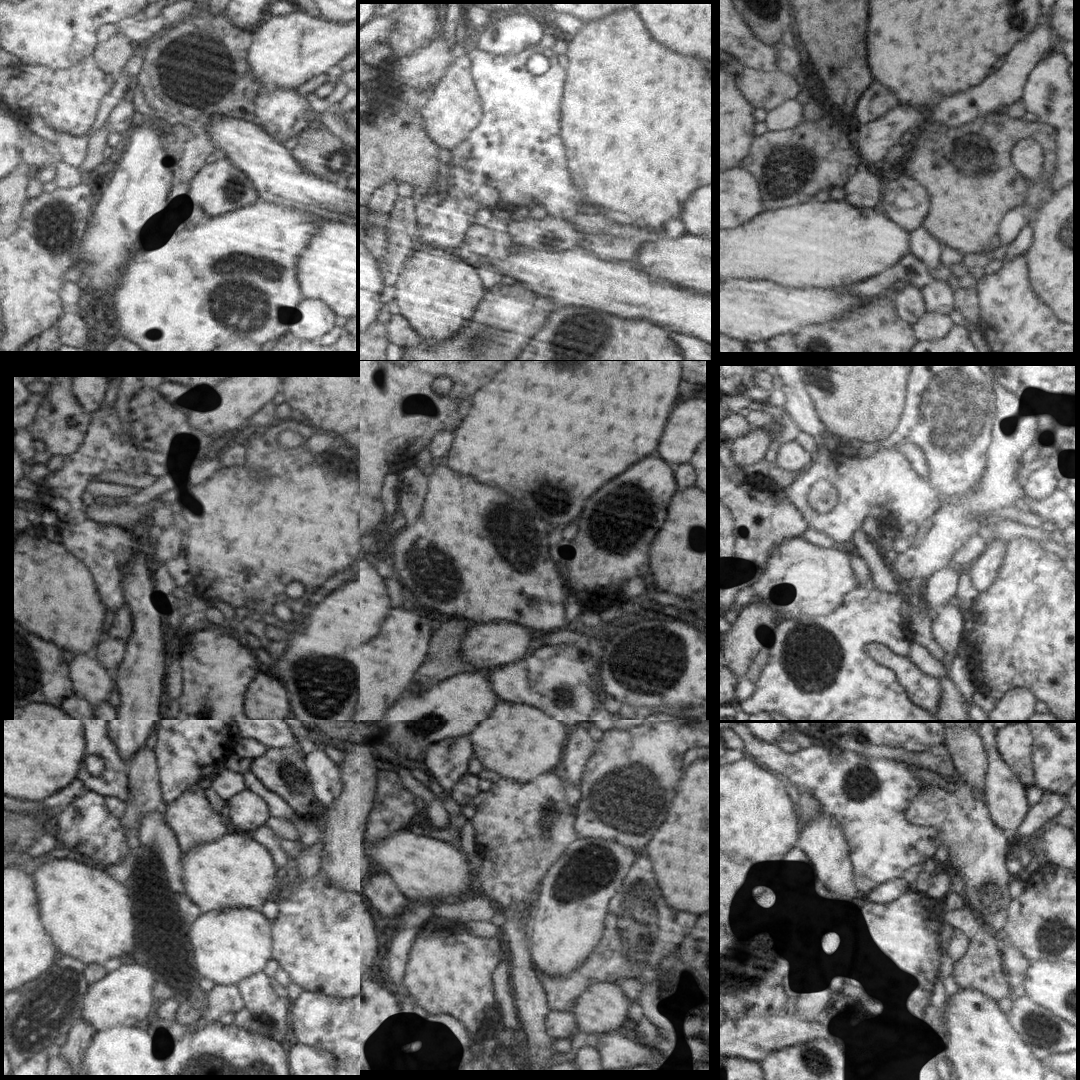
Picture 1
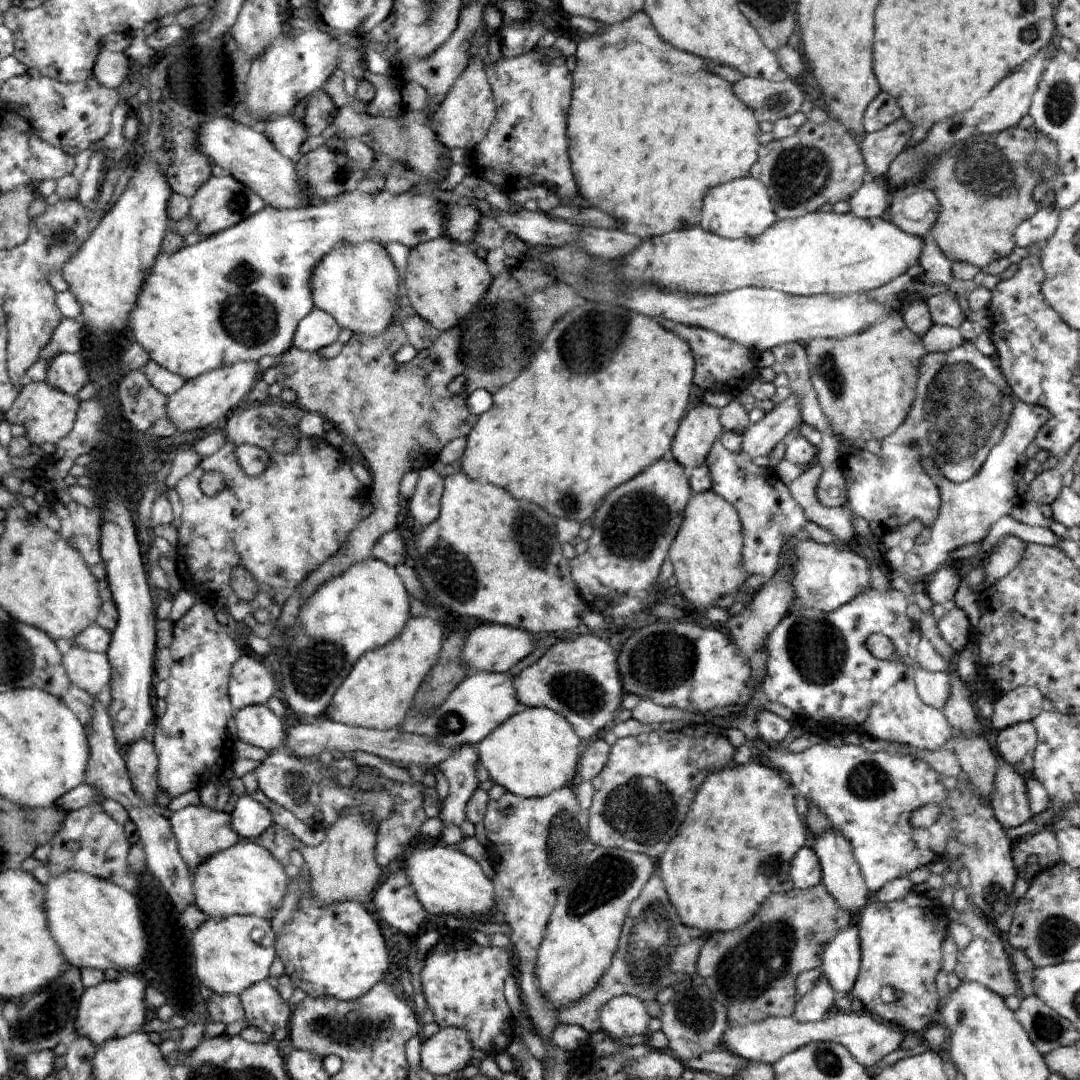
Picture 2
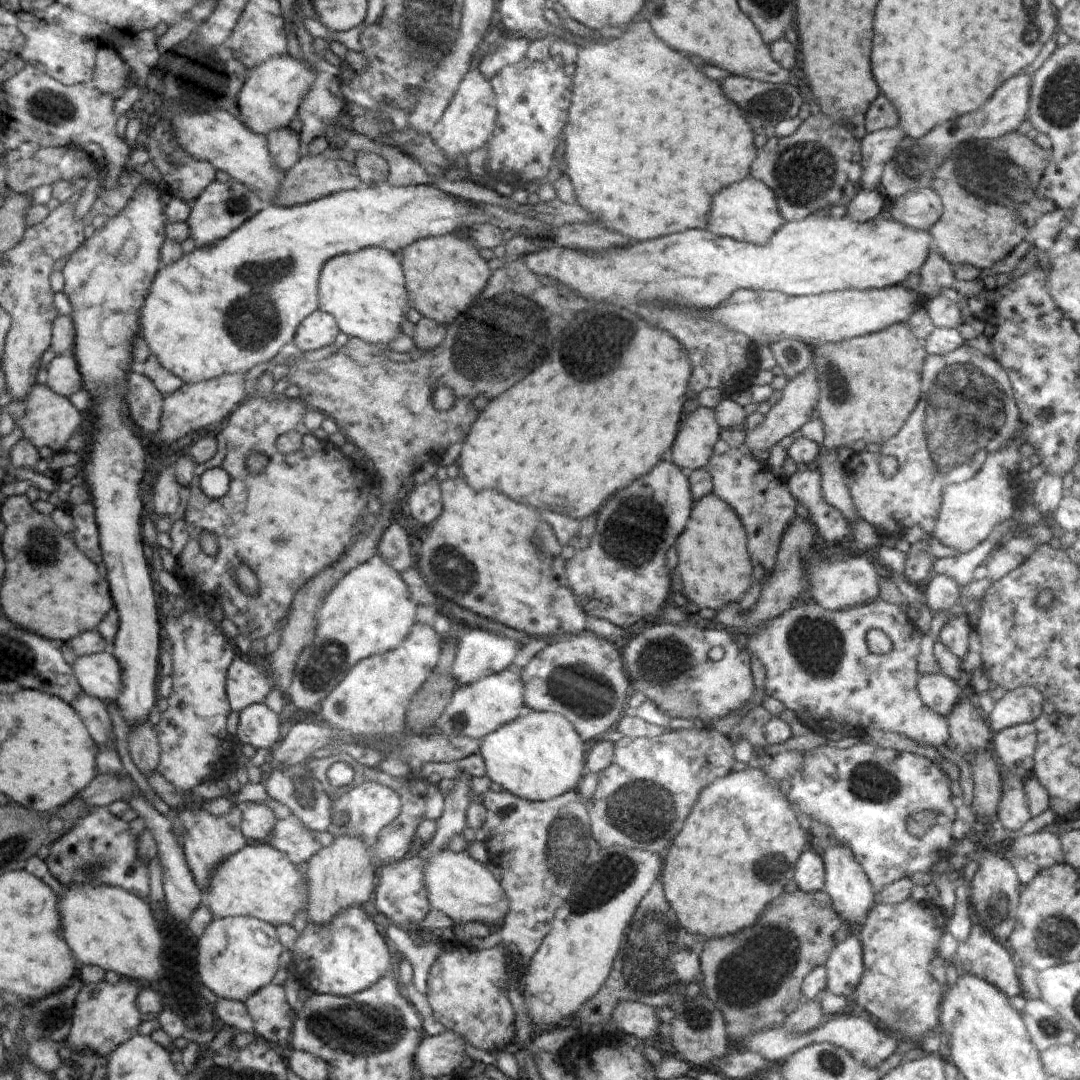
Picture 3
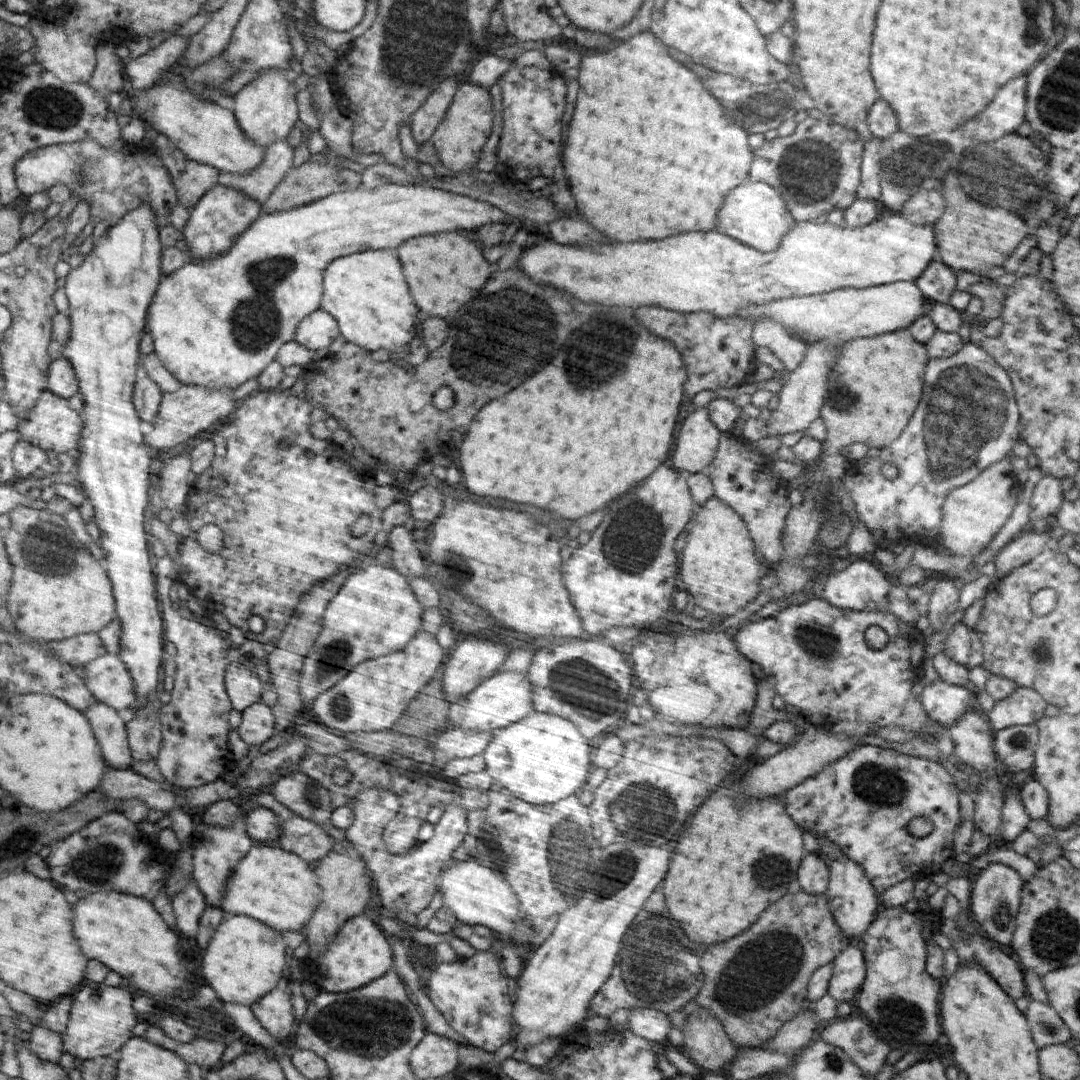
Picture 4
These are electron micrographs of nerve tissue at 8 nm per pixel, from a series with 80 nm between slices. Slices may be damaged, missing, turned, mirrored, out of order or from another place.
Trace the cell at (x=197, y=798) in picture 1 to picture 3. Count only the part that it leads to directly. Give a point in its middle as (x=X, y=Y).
(x=209, y=840)

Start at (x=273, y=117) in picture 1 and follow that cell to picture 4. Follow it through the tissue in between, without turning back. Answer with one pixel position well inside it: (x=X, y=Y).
(x=279, y=158)

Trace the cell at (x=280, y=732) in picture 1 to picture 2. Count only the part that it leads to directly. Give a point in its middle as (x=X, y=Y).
(x=259, y=726)

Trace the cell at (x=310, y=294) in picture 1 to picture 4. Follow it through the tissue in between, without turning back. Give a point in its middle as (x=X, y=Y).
(x=366, y=293)

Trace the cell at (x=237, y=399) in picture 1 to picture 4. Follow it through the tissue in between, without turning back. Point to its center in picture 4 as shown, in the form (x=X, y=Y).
(x=191, y=410)

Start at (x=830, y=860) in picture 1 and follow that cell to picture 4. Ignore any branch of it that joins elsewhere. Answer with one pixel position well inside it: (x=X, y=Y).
(x=853, y=903)

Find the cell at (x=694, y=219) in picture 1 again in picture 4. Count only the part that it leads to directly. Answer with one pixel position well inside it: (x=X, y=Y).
(x=755, y=214)

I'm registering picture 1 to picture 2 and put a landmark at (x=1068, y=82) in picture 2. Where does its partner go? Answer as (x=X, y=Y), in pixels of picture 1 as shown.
(x=1061, y=73)

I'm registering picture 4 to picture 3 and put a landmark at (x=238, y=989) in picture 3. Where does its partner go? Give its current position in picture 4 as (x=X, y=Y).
(x=238, y=989)

